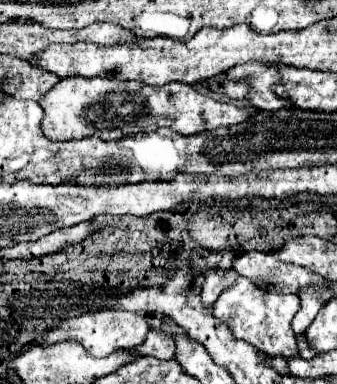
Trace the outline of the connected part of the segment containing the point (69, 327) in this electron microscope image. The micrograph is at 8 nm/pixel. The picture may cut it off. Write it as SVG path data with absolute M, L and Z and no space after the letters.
M100 310L100 312L86 312L82 316L76 318L68 318L68 322L62 322L60 326L56 326L56 330L48 330L48 334L44 334L44 338L40 338L40 346L52 346L60 340L74 340L78 344L82 344L92 356L96 358L104 358L116 350L124 350L124 348L136 348L144 342L146 334L148 334L148 324L146 320L142 320L140 314L136 312L124 312L124 310Z

